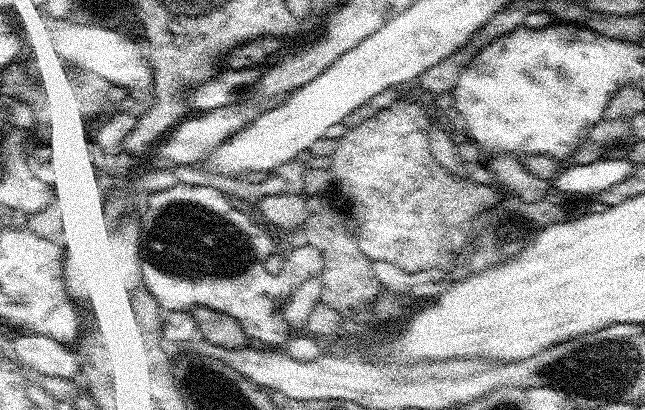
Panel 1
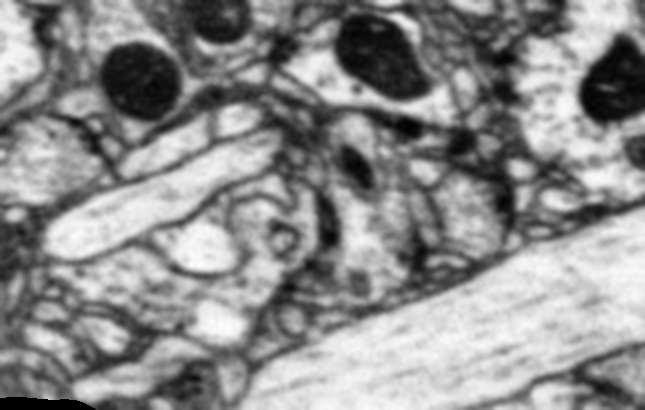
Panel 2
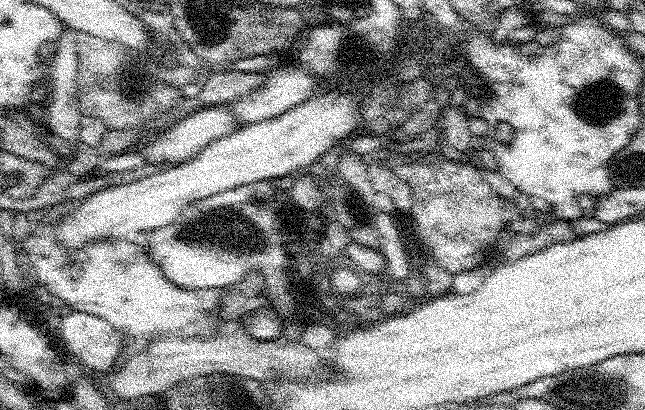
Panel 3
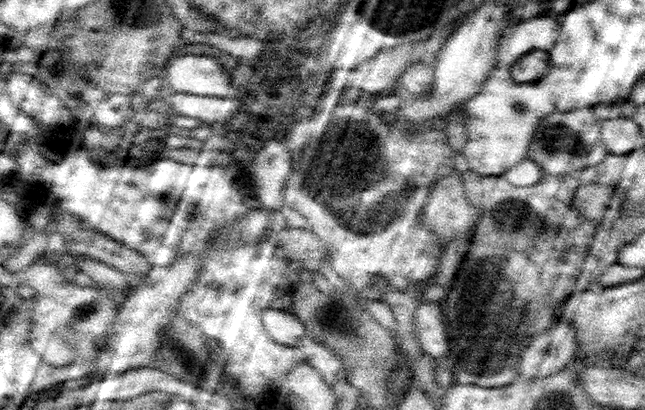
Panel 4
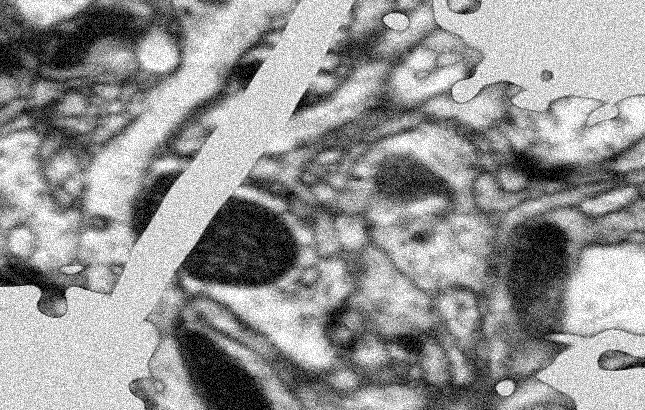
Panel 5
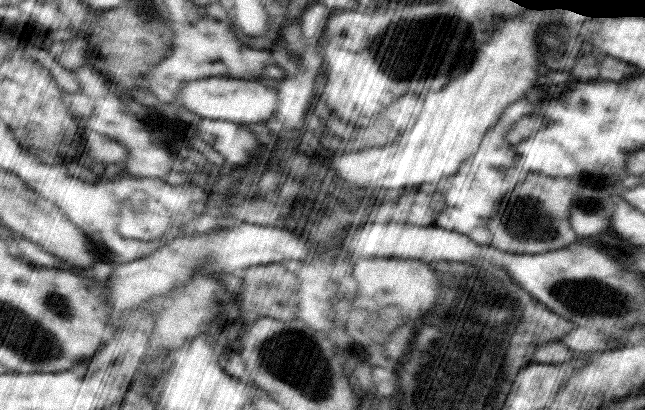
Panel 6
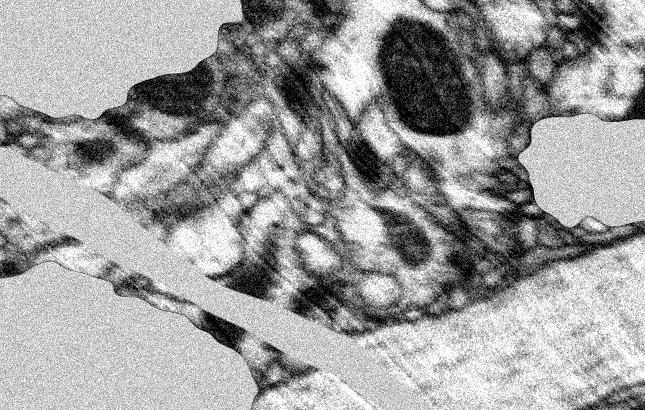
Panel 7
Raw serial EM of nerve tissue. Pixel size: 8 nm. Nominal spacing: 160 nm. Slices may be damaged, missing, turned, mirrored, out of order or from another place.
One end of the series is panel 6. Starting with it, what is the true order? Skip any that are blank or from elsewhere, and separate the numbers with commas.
6, 4, 5, 1, 3, 2, 7

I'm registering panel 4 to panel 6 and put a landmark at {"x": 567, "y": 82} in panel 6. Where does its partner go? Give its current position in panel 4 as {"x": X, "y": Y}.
{"x": 568, "y": 8}

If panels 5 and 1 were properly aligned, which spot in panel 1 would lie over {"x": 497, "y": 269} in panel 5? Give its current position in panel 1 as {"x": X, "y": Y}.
{"x": 464, "y": 254}

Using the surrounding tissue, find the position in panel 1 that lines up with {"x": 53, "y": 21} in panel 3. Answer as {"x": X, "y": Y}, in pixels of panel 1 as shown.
{"x": 1, "y": 47}

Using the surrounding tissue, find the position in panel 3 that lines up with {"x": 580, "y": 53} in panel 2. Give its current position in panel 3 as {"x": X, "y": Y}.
{"x": 572, "y": 70}

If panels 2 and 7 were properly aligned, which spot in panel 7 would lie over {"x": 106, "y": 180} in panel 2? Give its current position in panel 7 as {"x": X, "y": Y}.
{"x": 135, "y": 171}

